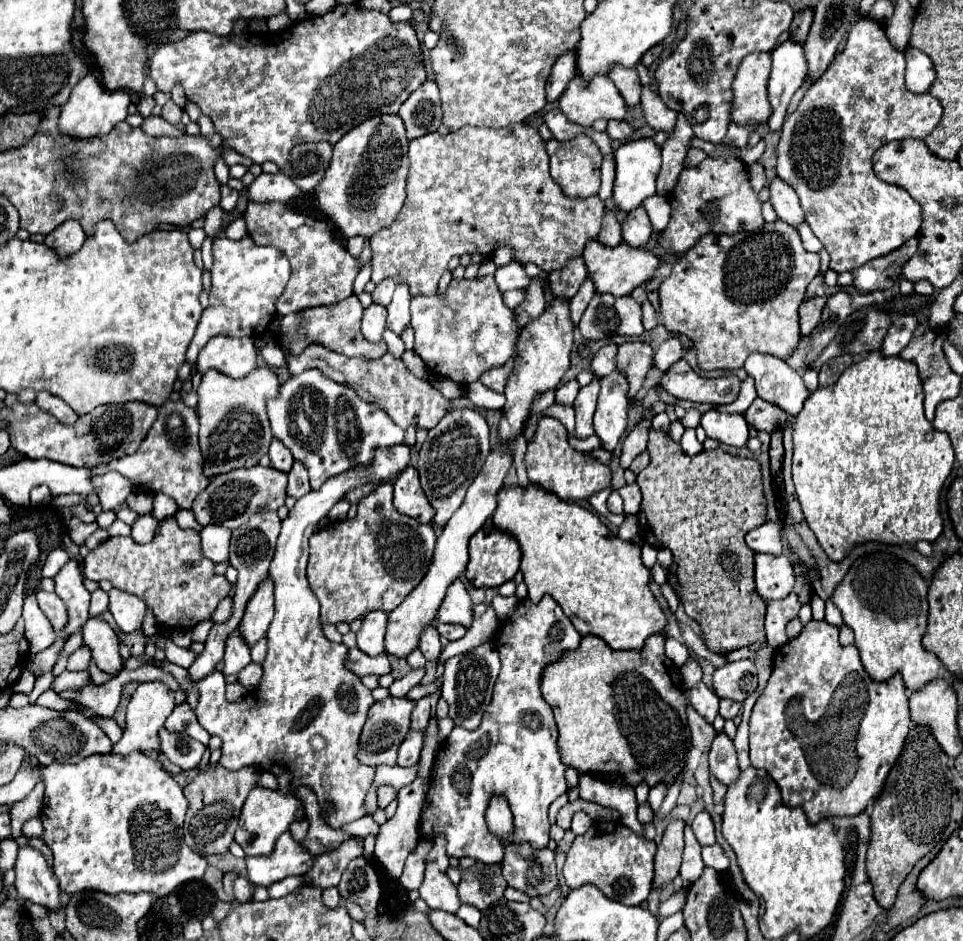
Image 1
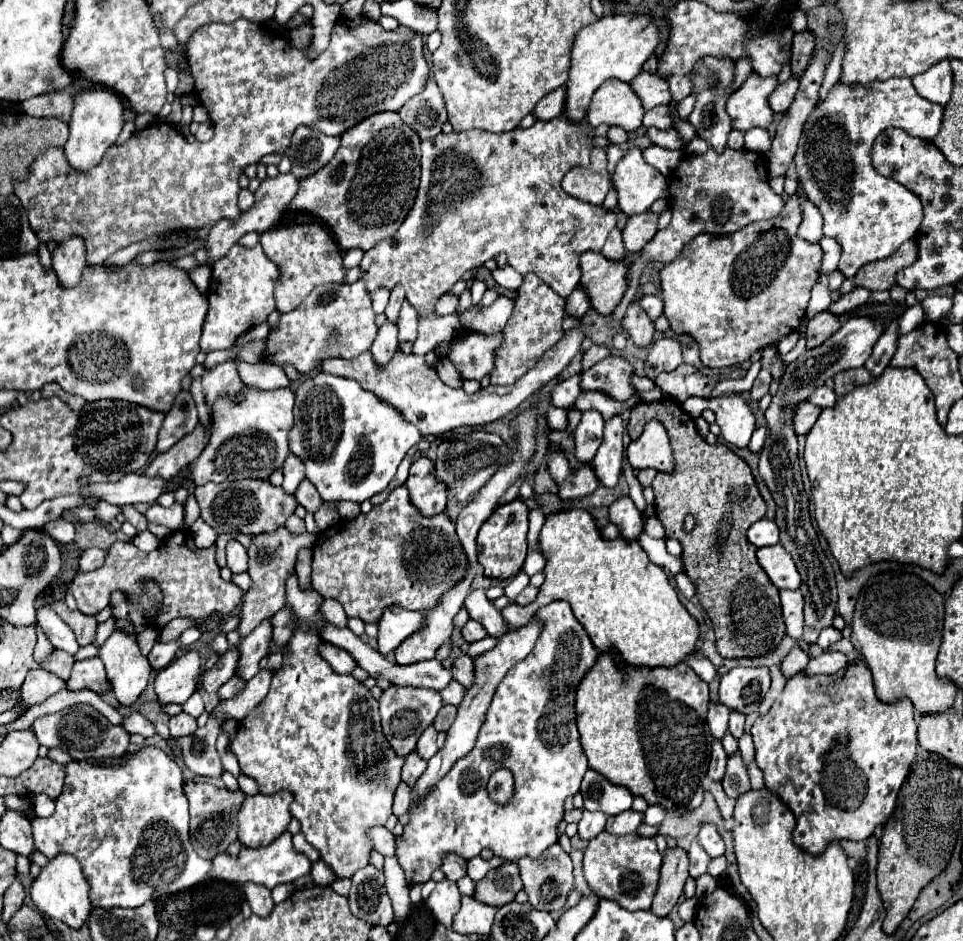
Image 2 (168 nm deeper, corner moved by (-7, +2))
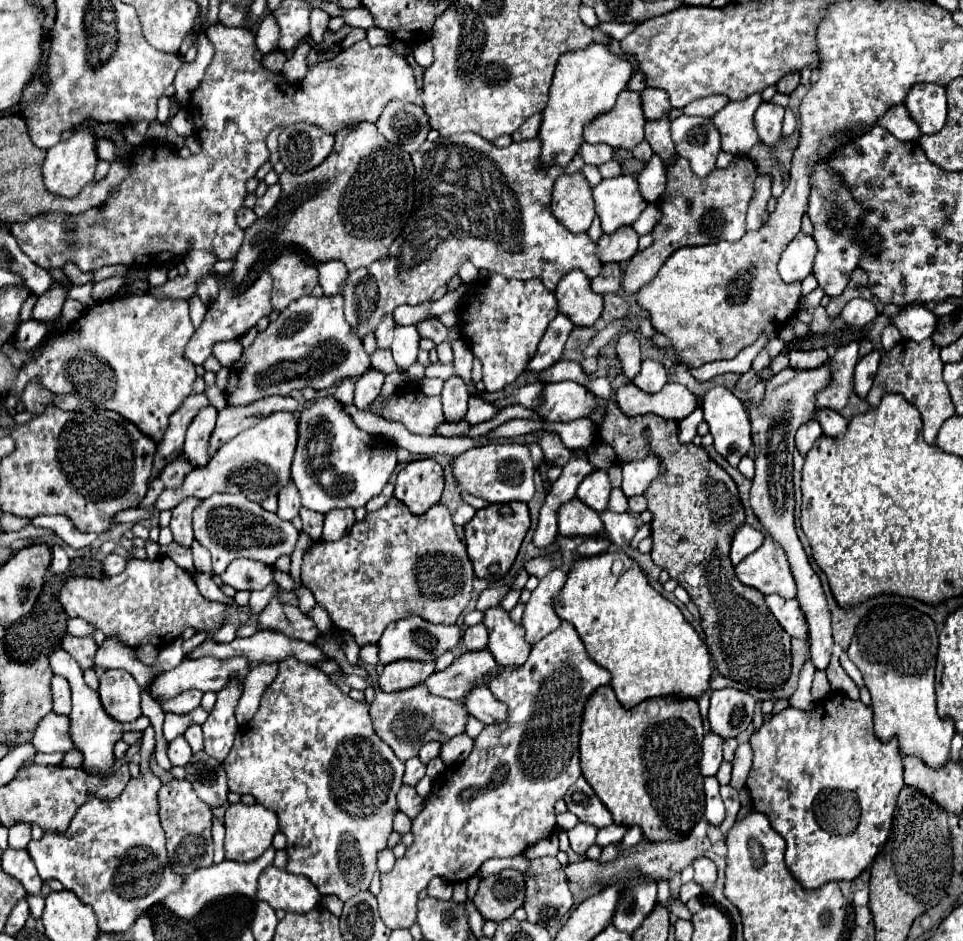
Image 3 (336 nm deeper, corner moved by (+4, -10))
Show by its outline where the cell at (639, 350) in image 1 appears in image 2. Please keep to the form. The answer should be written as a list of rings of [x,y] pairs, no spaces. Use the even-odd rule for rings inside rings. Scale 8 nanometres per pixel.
[[[608,356],[588,370],[582,370],[580,390],[582,392],[604,392],[612,400],[624,402],[634,394],[630,384],[632,366],[620,356]]]

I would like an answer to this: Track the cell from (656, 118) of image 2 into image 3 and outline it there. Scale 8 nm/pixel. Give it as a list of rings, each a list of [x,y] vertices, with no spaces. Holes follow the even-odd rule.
[[[667,118],[647,120],[645,140],[651,144],[653,152],[659,154],[663,160],[669,160],[669,158],[675,158],[675,160],[667,168],[667,188],[659,196],[663,216],[659,224],[651,230],[653,244],[645,250],[639,250],[623,274],[623,288],[627,294],[633,294],[641,286],[645,286],[659,272],[659,268],[669,258],[669,254],[681,246],[715,244],[721,240],[737,242],[747,232],[745,214],[753,196],[753,180],[757,176],[755,164],[747,156],[735,156],[727,168],[715,168],[705,178],[695,176],[695,172],[691,172],[689,160],[675,156],[670,121]]]

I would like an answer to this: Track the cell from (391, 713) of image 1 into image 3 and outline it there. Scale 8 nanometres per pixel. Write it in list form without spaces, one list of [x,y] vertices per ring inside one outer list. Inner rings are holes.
[[[323,634],[321,636],[321,644],[319,648],[323,648],[323,652],[327,652],[329,658],[333,658],[345,674],[357,674],[361,676],[369,686],[373,686],[375,690],[375,700],[371,702],[369,714],[373,718],[373,728],[377,732],[377,736],[395,752],[395,756],[405,762],[413,756],[417,756],[419,748],[429,742],[429,740],[437,740],[437,742],[447,742],[451,736],[459,734],[465,730],[465,722],[467,722],[467,710],[463,708],[461,700],[447,700],[447,698],[439,698],[433,696],[431,692],[427,692],[427,688],[413,686],[409,690],[401,690],[401,692],[383,692],[381,686],[365,672],[363,666],[351,666],[339,646],[339,642],[331,636],[331,634]]]

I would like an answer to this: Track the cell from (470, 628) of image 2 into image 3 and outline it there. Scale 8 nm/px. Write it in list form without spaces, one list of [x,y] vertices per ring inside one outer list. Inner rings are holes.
[[[483,624],[467,628],[461,636],[461,644],[467,650],[483,650],[487,646],[487,630],[483,628]]]

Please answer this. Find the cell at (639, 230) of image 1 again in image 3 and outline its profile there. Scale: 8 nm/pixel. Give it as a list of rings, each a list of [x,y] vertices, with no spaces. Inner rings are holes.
[[[619,228],[613,234],[603,234],[599,238],[597,256],[601,262],[627,262],[639,250],[639,234],[633,228]]]

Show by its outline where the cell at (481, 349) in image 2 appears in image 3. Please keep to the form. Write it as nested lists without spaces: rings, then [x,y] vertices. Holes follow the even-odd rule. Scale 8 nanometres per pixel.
[[[451,376],[441,392],[441,400],[443,400],[443,414],[449,420],[461,420],[467,412],[467,398],[469,392],[463,384],[463,380],[459,376]]]

